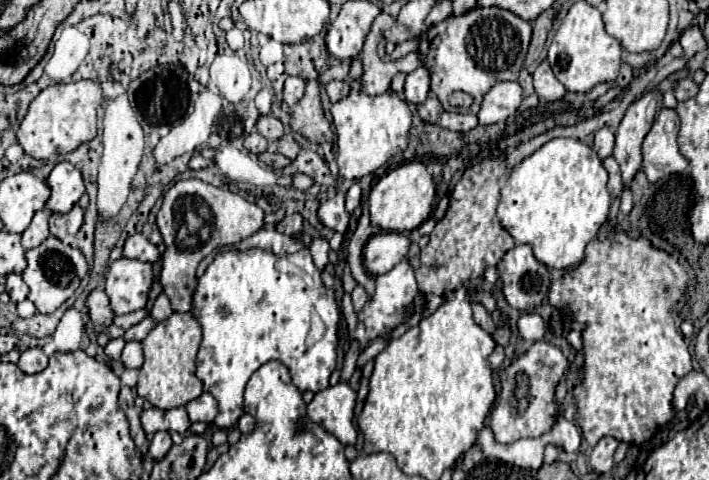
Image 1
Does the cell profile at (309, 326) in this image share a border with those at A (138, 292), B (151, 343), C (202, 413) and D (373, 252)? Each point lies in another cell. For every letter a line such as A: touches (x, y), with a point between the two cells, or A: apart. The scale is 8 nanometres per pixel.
A: apart
B: touches (198, 349)
C: touches (216, 402)
D: apart

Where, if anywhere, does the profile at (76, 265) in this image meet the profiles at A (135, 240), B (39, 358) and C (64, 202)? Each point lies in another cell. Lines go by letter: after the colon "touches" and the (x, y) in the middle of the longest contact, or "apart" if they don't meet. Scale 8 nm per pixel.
A: apart
B: apart
C: apart

